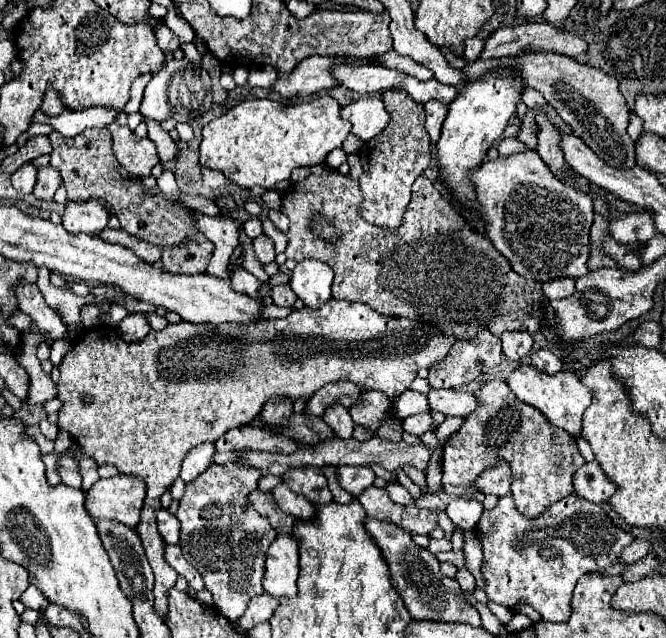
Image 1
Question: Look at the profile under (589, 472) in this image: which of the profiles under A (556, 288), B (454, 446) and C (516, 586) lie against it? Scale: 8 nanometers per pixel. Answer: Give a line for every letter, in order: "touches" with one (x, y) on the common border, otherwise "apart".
A: apart
B: touches (574, 474)
C: touches (586, 498)

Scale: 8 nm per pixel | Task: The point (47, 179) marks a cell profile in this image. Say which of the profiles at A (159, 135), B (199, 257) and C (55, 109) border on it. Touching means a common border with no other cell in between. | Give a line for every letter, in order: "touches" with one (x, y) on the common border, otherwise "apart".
A: apart
B: touches (58, 171)
C: apart

